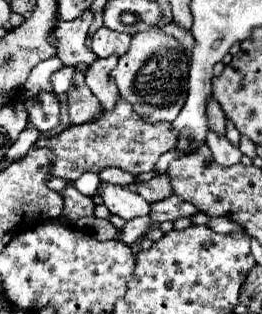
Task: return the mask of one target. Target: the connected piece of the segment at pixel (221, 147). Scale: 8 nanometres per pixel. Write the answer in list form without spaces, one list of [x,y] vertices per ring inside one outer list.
[[[208,131],[206,143],[208,143],[208,147],[212,149],[214,159],[216,159],[218,165],[222,165],[222,167],[232,167],[234,163],[240,163],[242,153],[240,153],[238,147],[234,147],[234,145],[230,143],[230,139],[228,139],[226,135],[218,135],[218,133],[214,133],[214,131]]]

